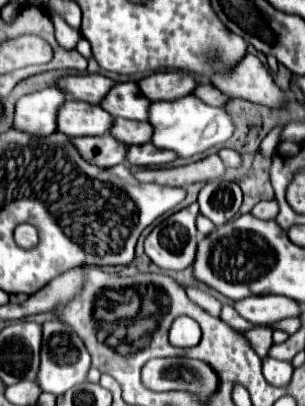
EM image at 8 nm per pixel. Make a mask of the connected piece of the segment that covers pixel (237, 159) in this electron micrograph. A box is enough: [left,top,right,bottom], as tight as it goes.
[217,148,241,168]

